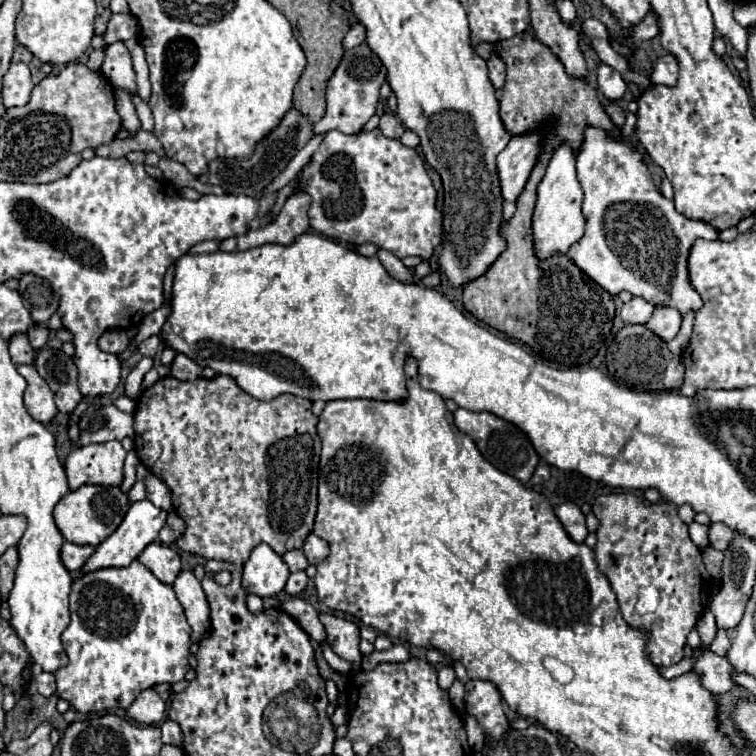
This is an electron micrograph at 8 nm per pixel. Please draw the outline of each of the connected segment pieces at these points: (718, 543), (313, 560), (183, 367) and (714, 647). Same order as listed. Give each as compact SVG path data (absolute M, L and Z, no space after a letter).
M711 524L709 526L709 544L715 550L725 550L729 546L729 540L733 538L733 530L729 530L725 524Z
M309 534L305 544L303 544L303 552L305 552L309 564L317 566L317 564L321 564L329 556L329 544L325 540L321 540L319 536Z
M177 354L171 364L171 374L177 380L197 380L197 378L201 378L201 368L191 358Z
M717 630L717 636L715 636L715 640L711 642L709 650L715 652L715 654L719 654L719 656L725 656L725 654L727 654L727 650L729 650L729 638L727 638L725 630Z

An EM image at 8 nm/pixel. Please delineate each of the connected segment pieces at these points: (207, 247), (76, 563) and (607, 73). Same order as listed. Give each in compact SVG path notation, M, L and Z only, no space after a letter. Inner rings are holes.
M205 240L201 244L197 244L195 248L191 248L193 254L209 254L209 252L217 252L219 250L219 240Z
M65 542L63 548L61 548L61 558L63 558L63 564L69 572L77 574L83 570L85 562L89 560L89 556L95 552L95 546L77 546L77 544L71 544L71 542Z
M607 64L597 66L597 82L599 82L599 90L609 100L619 100L625 94L625 88L627 88L621 74L611 70Z

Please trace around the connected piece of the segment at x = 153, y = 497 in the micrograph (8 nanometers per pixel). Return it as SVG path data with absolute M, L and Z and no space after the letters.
M153 474L147 476L145 480L145 486L147 486L147 498L161 510L171 510L173 504L171 504L171 492L167 488L167 484L161 480L161 478L155 478Z

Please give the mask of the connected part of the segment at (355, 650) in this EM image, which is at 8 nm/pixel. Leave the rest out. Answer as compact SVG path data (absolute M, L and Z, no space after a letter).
M319 614L325 630L327 630L327 642L331 650L349 662L361 662L359 652L359 628L355 622L349 622L345 618L333 616L333 614Z

